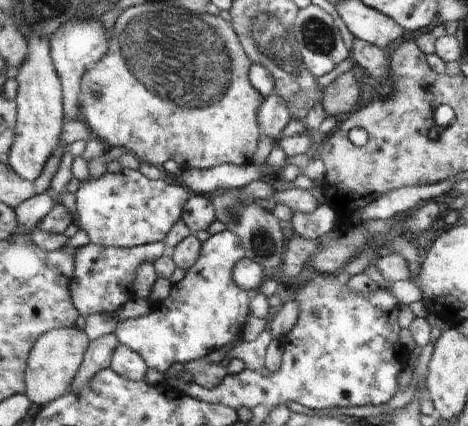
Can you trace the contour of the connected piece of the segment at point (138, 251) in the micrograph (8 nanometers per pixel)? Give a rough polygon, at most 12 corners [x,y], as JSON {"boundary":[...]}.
{"boundary":[[165,242],[81,247],[73,281],[83,317],[116,315],[135,273]]}

